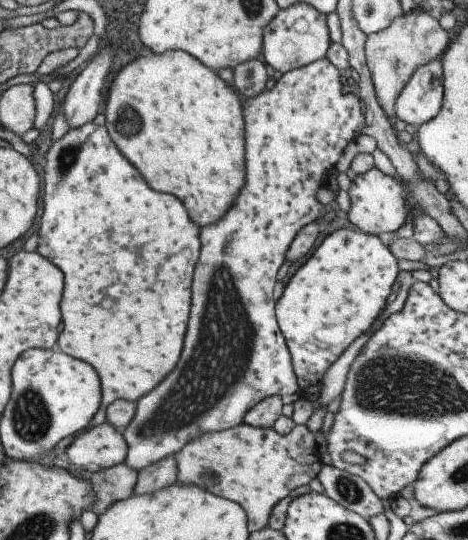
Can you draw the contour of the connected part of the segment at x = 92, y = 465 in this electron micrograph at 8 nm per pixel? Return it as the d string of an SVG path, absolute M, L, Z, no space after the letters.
M103 422L101 425L91 427L91 429L85 429L75 439L71 439L69 446L64 449L63 458L68 461L71 467L85 469L89 474L92 474L124 463L126 451L127 444L123 439L122 432L109 423Z

